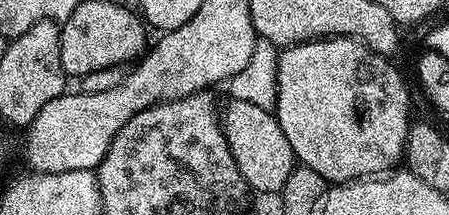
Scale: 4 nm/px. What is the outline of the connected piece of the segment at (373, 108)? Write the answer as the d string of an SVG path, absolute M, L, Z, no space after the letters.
M331 37L329 39L312 39L308 43L296 43L287 47L278 57L278 102L276 114L280 129L288 137L288 143L294 150L294 158L299 164L308 169L316 169L327 184L337 185L349 183L355 179L378 177L391 169L397 168L403 162L406 154L406 135L410 131L412 116L410 116L410 95L406 92L406 83L402 75L390 64L391 60L384 55L378 55L370 47L365 47L359 39L349 37Z

